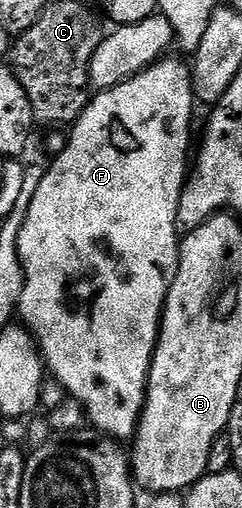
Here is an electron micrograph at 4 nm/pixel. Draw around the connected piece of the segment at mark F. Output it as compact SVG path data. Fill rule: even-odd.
M165 57L158 63L152 64L142 73L138 73L132 79L128 79L124 83L114 85L108 91L102 91L93 94L89 98L88 103L84 106L84 111L78 116L75 123L71 124L70 130L67 132L66 142L61 149L59 155L51 160L52 164L47 164L42 181L38 185L38 193L34 193L34 197L30 201L30 209L26 213L26 221L22 221L20 232L18 233L18 257L20 258L20 270L22 272L22 286L20 288L20 302L18 304L18 319L23 326L36 339L36 346L40 349L40 356L44 359L44 366L47 374L51 378L56 379L64 386L65 392L71 398L77 399L84 407L84 414L87 422L91 424L95 430L101 435L108 436L109 439L117 441L131 440L136 433L136 426L140 424L140 412L144 409L144 399L148 396L148 370L152 364L152 355L156 352L156 341L160 337L160 316L164 313L164 302L168 300L170 293L170 285L174 281L174 277L178 273L178 261L180 260L180 239L178 238L178 228L176 226L176 214L178 213L178 205L180 204L180 195L184 192L186 186L186 176L190 171L190 151L188 155L188 141L190 139L190 131L192 129L192 105L194 106L194 98L192 96L192 73L189 64L186 62L179 63L176 59Z

